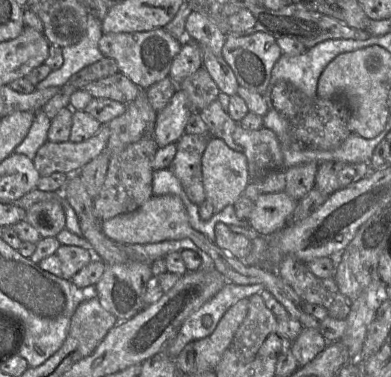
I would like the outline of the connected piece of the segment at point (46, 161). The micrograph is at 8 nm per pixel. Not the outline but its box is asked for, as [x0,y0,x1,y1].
[32,124,110,177]

